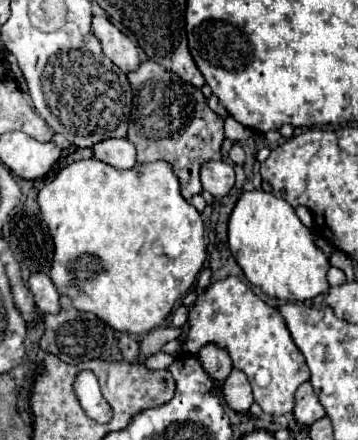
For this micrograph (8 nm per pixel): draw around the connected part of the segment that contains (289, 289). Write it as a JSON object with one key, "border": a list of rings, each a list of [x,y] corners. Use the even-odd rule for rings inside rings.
{"border":[[[243,192],[229,216],[229,248],[247,280],[269,298],[283,302],[305,302],[327,290],[329,260],[313,244],[313,234],[297,218],[285,200],[263,192]]]}

